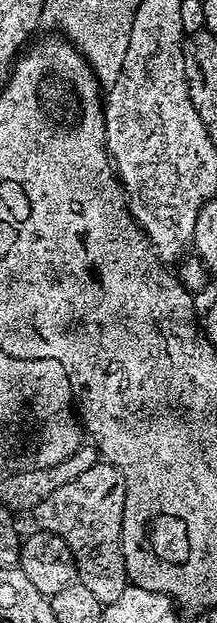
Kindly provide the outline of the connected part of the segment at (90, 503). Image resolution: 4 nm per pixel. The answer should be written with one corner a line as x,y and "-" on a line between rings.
100,461
92,465
92,469
80,473
76,481
68,481
68,485
56,489
56,493
40,501
32,512
41,530
60,537
64,545
72,549
77,582
83,583
103,605
116,601
128,585
122,552
125,492
122,474
111,463

